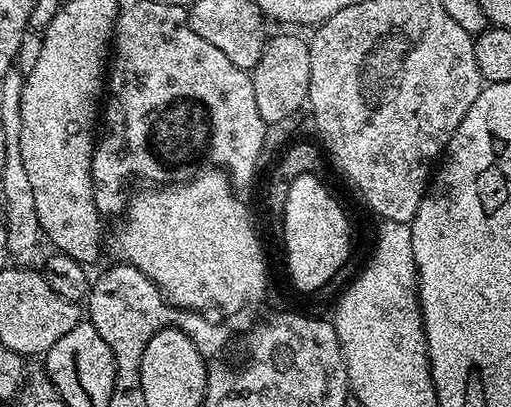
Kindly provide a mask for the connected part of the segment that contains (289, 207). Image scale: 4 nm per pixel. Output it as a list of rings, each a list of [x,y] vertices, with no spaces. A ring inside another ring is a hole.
[[[317,174],[301,175],[288,189],[288,201],[280,212],[282,239],[286,242],[286,267],[298,291],[318,291],[350,255],[350,223],[342,207],[318,180]]]

